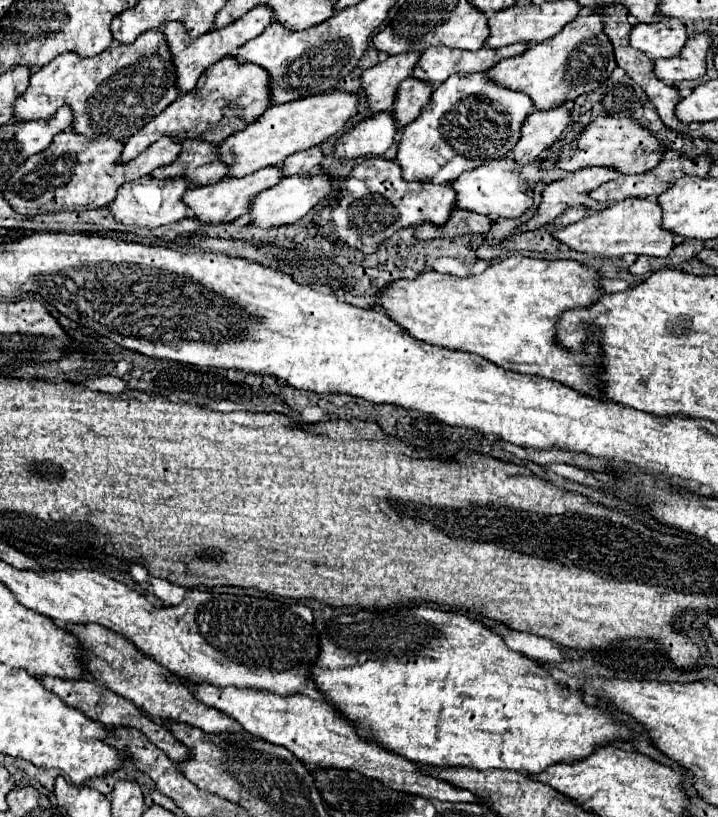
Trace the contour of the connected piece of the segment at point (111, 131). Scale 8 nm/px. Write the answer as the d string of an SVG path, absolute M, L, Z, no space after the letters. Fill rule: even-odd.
M153 28L153 30L141 32L133 44L113 44L105 52L91 58L83 58L77 52L59 54L57 60L51 60L47 66L31 74L29 88L25 90L25 94L17 98L15 120L49 118L57 112L57 108L61 108L63 104L69 104L75 116L73 120L75 132L81 132L89 138L111 136L111 138L127 140L133 134L137 134L151 118L161 114L173 100L177 100L179 94L181 92L177 88L177 72L173 64L173 54L169 50L163 30Z

